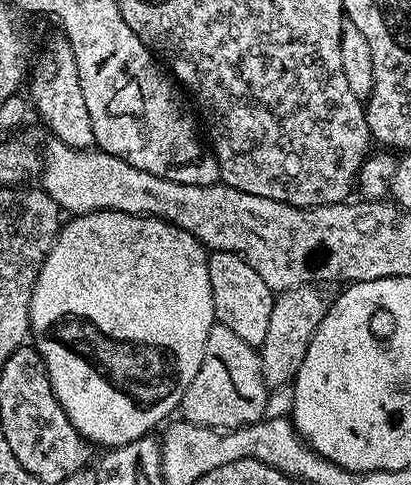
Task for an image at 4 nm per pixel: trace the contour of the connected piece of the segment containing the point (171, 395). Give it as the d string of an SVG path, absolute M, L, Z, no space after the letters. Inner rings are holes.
M91 210L89 214L71 217L69 221L67 226L65 223L59 229L58 237L54 239L52 248L36 276L36 284L30 297L29 337L34 349L44 360L60 408L64 408L68 420L72 420L78 433L95 447L123 446L137 438L147 437L153 431L150 430L153 426L161 427L171 417L169 414L173 410L175 413L181 407L184 392L188 392L188 384L192 384L196 372L200 372L200 360L204 360L204 344L208 344L208 332L216 324L212 284L208 280L208 251L193 234L184 232L184 228L176 228L162 218L148 218L144 214Z

